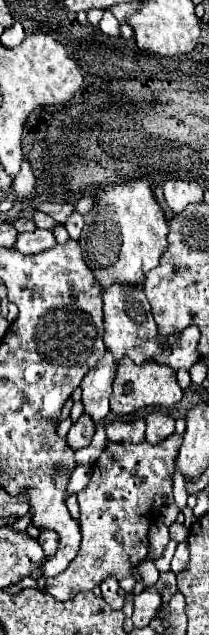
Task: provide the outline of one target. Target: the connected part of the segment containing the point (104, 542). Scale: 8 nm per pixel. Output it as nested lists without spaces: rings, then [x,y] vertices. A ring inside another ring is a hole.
[[[171,434],[165,442],[157,446],[149,446],[147,442],[143,444],[113,444],[109,442],[107,448],[101,452],[99,460],[93,464],[91,480],[85,490],[77,494],[79,506],[81,506],[81,516],[79,516],[79,528],[81,528],[81,548],[75,560],[67,566],[65,572],[47,578],[47,592],[55,600],[71,600],[75,594],[83,590],[93,590],[97,588],[107,576],[115,576],[117,580],[133,576],[137,566],[147,558],[149,554],[149,540],[147,532],[151,524],[159,518],[161,508],[167,504],[173,504],[173,472],[175,472],[175,458],[179,454],[183,438],[179,434]]]

